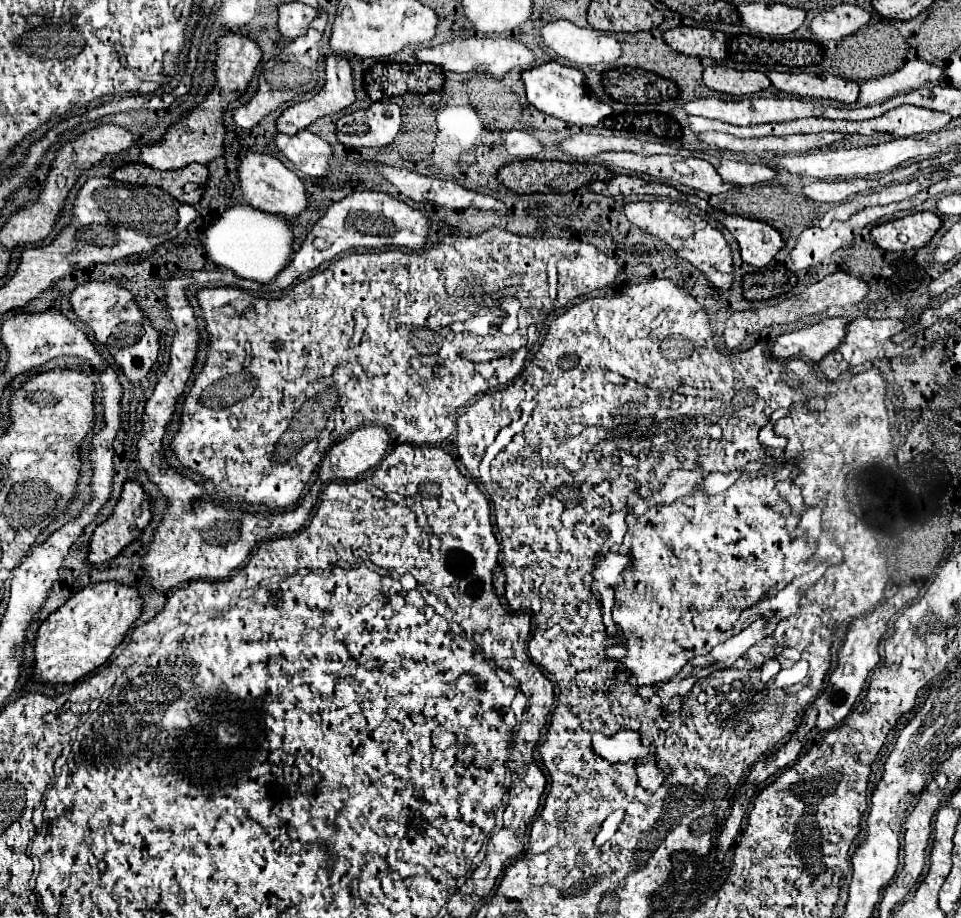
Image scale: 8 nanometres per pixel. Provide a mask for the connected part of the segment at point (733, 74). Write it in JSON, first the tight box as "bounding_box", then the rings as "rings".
{"bounding_box":[703,66,771,96],"rings":[[[709,66],[703,72],[703,80],[711,90],[731,96],[757,94],[771,86],[769,78],[763,72],[739,72],[729,66]]]}

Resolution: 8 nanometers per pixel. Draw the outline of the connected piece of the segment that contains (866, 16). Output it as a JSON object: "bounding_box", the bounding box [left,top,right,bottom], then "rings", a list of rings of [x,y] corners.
{"bounding_box":[811,4,873,40],"rings":[[[839,4],[833,10],[823,10],[811,20],[811,30],[817,40],[839,40],[857,32],[861,26],[869,24],[873,18],[871,12],[853,4]]]}

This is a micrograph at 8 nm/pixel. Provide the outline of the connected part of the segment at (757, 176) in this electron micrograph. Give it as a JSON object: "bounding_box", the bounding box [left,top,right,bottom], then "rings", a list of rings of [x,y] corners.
{"bounding_box":[705,154,777,186],"rings":[[[705,154],[705,160],[709,160],[717,174],[725,180],[725,182],[735,182],[741,186],[753,186],[753,184],[763,184],[769,182],[771,178],[777,176],[777,170],[769,164],[745,164],[745,162],[733,162],[727,158],[715,158]]]}

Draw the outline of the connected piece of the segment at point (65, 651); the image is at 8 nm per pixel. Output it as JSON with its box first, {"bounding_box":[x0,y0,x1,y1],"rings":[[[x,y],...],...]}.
{"bounding_box":[33,582,143,684],"rings":[[[95,582],[75,592],[39,628],[35,640],[33,680],[49,684],[69,684],[103,666],[115,646],[123,642],[129,628],[143,610],[137,584]]]}

